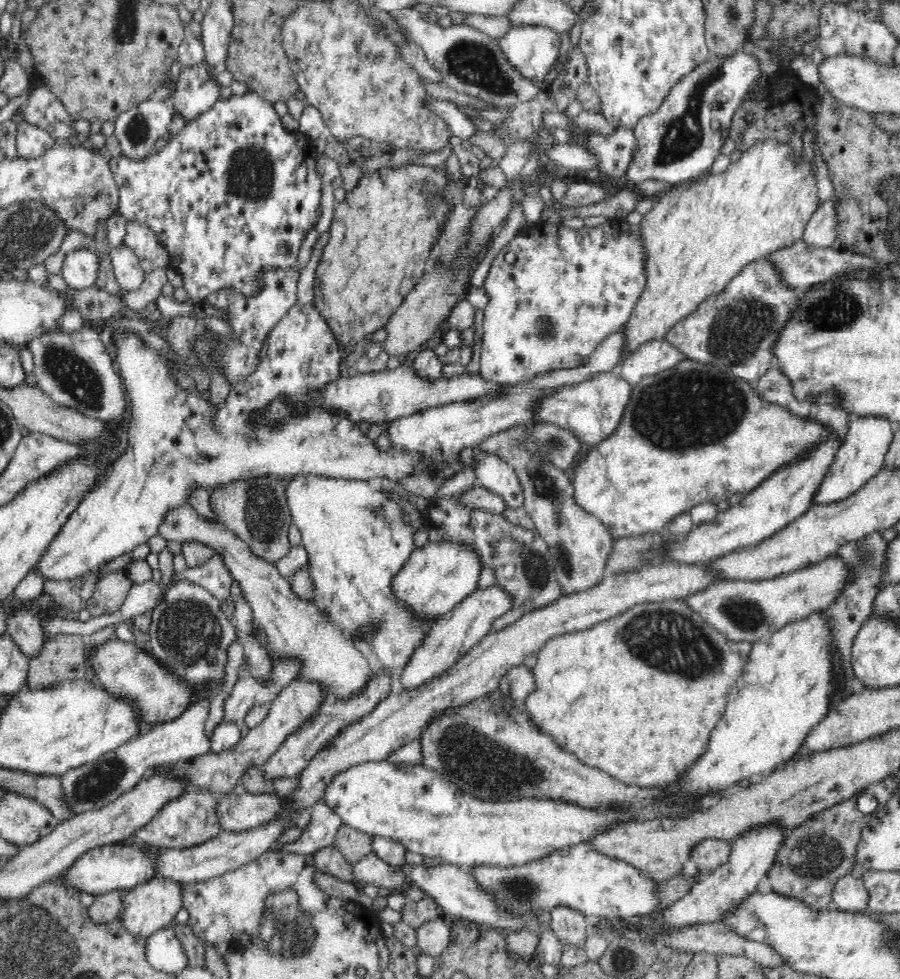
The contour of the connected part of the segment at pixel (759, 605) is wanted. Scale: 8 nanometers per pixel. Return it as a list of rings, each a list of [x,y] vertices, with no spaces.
[[[830,556],[774,578],[715,582],[680,600],[726,638],[734,642],[754,643],[778,632],[790,622],[801,621],[826,610],[839,597],[847,576],[847,566],[838,557]]]

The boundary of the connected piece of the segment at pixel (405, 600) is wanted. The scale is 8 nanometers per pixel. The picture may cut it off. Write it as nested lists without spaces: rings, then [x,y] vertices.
[[[434,542],[414,549],[406,564],[399,568],[391,579],[391,596],[408,610],[415,620],[433,622],[450,613],[461,600],[469,597],[476,589],[482,566],[479,555],[462,544]]]

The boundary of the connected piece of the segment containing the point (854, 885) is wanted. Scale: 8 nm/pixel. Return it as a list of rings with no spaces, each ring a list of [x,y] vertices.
[[[846,874],[836,882],[832,890],[830,906],[852,912],[869,912],[867,906],[869,896],[861,879]]]

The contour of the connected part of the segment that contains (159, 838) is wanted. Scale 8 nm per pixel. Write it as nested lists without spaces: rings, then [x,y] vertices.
[[[189,789],[182,796],[178,796],[176,800],[170,800],[168,805],[162,808],[149,824],[135,830],[135,836],[141,840],[141,843],[152,845],[154,848],[186,849],[194,844],[201,844],[217,838],[220,829],[216,800],[208,794]]]

